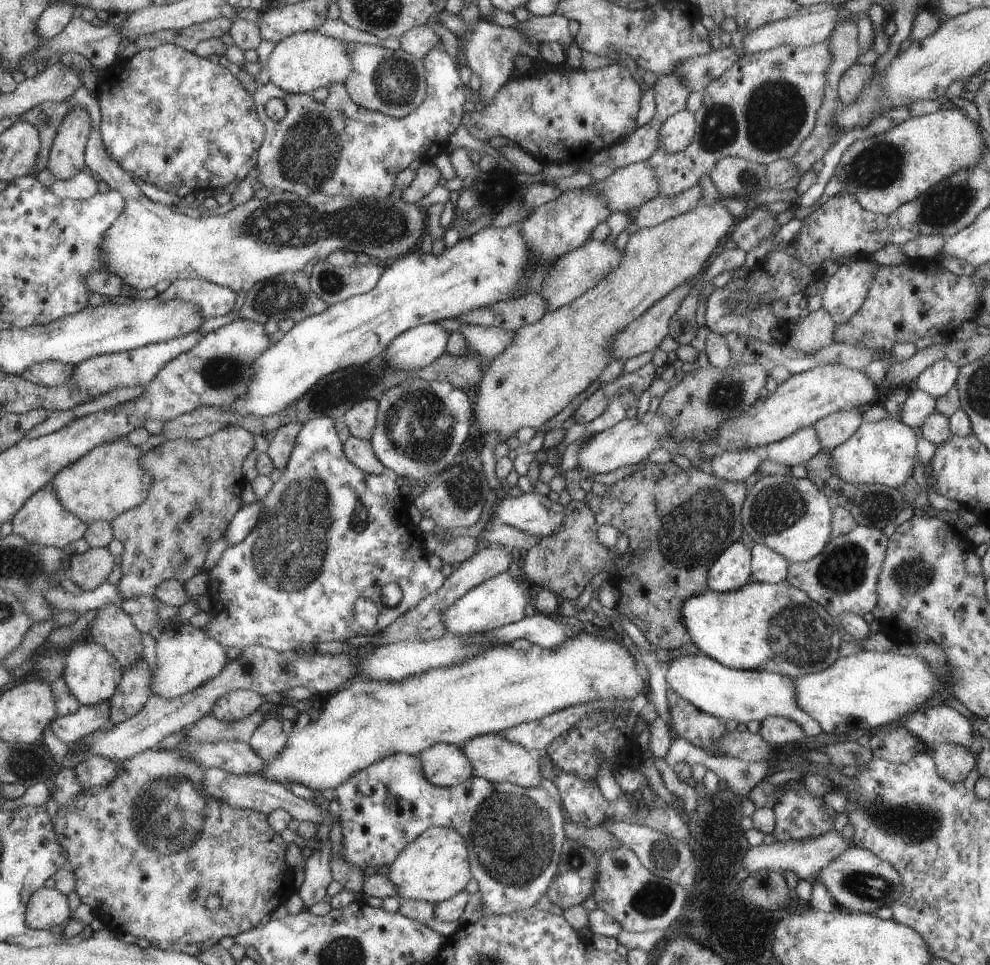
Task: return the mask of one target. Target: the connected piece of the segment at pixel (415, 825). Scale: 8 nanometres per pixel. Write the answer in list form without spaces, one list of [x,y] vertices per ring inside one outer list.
[[[401,752],[391,754],[391,756],[373,762],[373,764],[366,766],[365,769],[358,770],[357,773],[351,774],[347,781],[342,782],[341,785],[334,788],[333,792],[338,796],[337,803],[339,804],[338,816],[341,826],[341,846],[343,846],[343,860],[347,860],[349,864],[355,864],[357,868],[364,869],[367,866],[373,869],[381,866],[388,867],[393,864],[398,854],[402,852],[406,845],[413,842],[425,829],[430,827],[447,827],[451,830],[456,830],[467,842],[467,850],[470,851],[470,864],[473,871],[473,877],[477,882],[478,892],[481,894],[481,910],[485,915],[489,914],[511,914],[519,912],[519,910],[529,909],[533,907],[538,898],[545,893],[547,886],[549,886],[555,872],[557,872],[557,864],[562,853],[562,844],[565,840],[563,836],[563,822],[565,815],[561,805],[558,805],[545,789],[539,788],[523,788],[522,786],[515,786],[510,782],[489,782],[487,779],[481,777],[467,778],[465,782],[452,787],[439,787],[433,783],[427,782],[425,776],[422,774],[422,760],[416,755],[402,754]]]

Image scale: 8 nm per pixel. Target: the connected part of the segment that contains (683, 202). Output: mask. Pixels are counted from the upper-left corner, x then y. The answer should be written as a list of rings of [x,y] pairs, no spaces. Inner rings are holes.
[[[700,185],[692,186],[690,189],[683,190],[675,196],[657,196],[639,206],[638,209],[631,209],[627,216],[631,218],[635,226],[649,228],[656,224],[661,224],[668,218],[673,218],[678,214],[689,212],[695,208],[697,203],[702,200],[702,190]]]

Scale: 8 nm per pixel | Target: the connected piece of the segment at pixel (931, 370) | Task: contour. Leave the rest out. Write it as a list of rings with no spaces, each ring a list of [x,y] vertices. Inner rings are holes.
[[[936,360],[925,367],[915,379],[919,390],[927,392],[935,399],[942,397],[951,386],[955,385],[958,378],[959,367],[948,360]]]

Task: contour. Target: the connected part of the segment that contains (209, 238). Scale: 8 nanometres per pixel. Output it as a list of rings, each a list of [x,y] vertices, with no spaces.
[[[102,131],[91,132],[90,141],[88,142],[86,148],[86,163],[87,167],[99,174],[102,180],[105,181],[111,189],[121,191],[121,194],[127,194],[127,206],[125,212],[121,214],[115,224],[111,226],[110,230],[106,232],[105,242],[103,242],[103,252],[105,252],[105,262],[107,262],[107,272],[111,274],[117,274],[121,276],[123,280],[126,280],[125,284],[127,286],[132,286],[136,290],[143,290],[145,288],[153,287],[157,282],[161,280],[169,280],[169,282],[175,279],[203,279],[211,283],[215,283],[219,286],[225,286],[229,290],[233,290],[239,294],[239,292],[247,292],[251,286],[257,284],[257,282],[263,282],[267,278],[277,276],[277,274],[283,274],[283,272],[293,272],[295,270],[302,270],[302,267],[307,264],[307,262],[317,262],[318,260],[323,260],[327,255],[333,253],[335,250],[344,250],[353,252],[355,254],[365,254],[373,262],[378,262],[383,264],[383,260],[393,260],[393,258],[399,258],[407,254],[409,250],[413,251],[413,246],[417,242],[417,238],[424,233],[423,230],[423,218],[425,218],[425,212],[421,212],[421,208],[417,208],[414,203],[403,202],[401,197],[391,198],[375,198],[374,201],[364,201],[364,200],[353,200],[353,198],[345,198],[344,196],[327,196],[326,194],[313,193],[307,196],[293,195],[287,192],[272,191],[272,193],[267,194],[265,198],[255,199],[253,197],[249,200],[234,206],[229,210],[229,212],[223,213],[221,215],[215,215],[214,217],[198,217],[192,218],[185,214],[182,214],[173,206],[162,205],[161,203],[156,203],[147,199],[139,189],[135,180],[131,181],[131,174],[129,174],[119,162],[115,162],[115,159],[109,156],[107,152]]]

